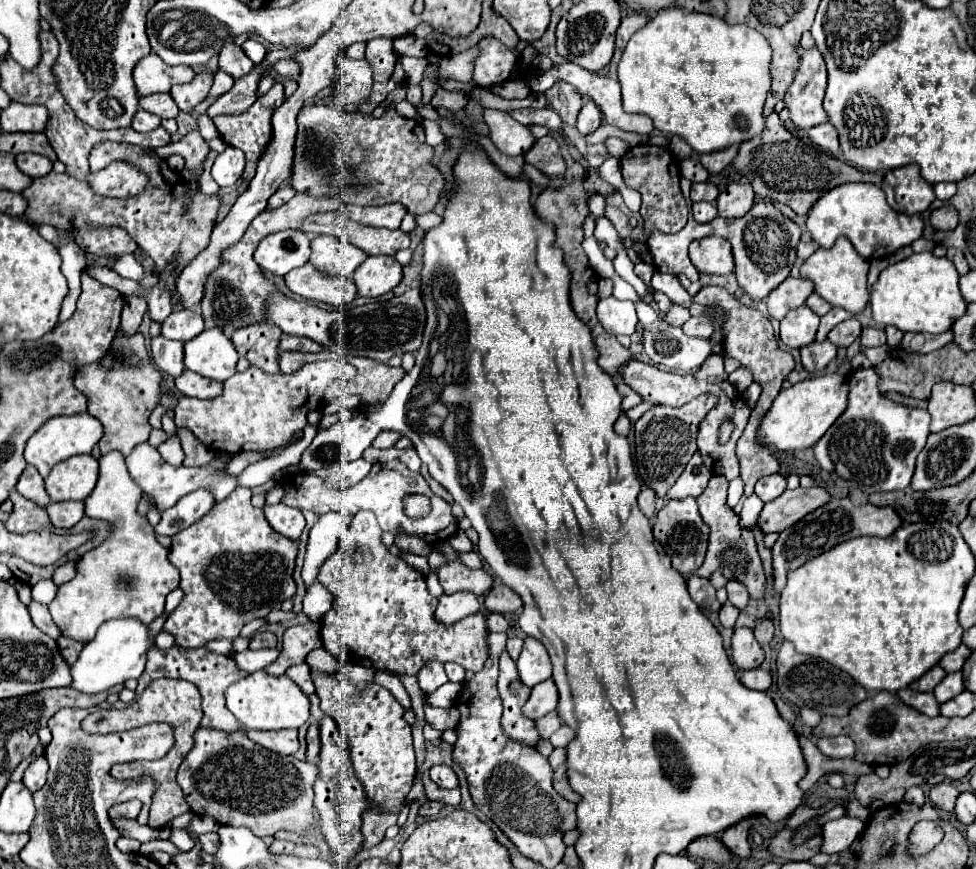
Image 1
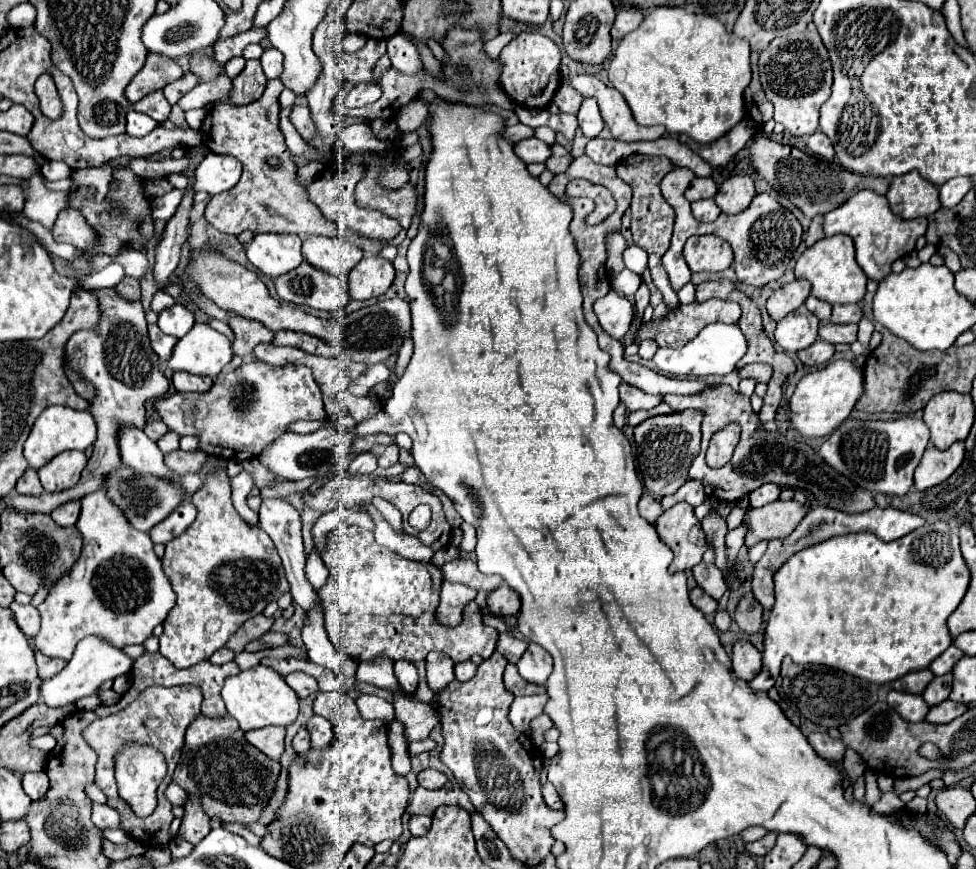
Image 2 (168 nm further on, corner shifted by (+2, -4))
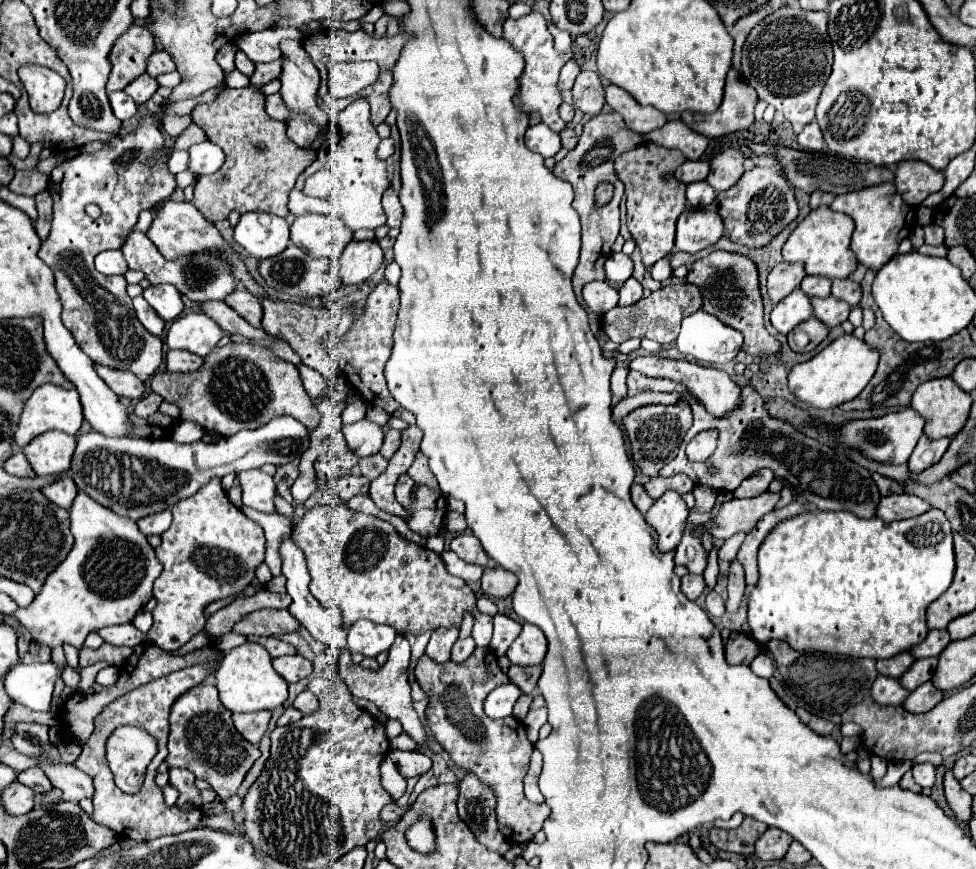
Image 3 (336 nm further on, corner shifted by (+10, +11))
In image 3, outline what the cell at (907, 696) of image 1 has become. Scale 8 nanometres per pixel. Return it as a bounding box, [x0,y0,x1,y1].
[871,676,909,706]

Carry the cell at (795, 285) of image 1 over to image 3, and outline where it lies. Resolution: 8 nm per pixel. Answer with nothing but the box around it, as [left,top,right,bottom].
[767,262,805,304]

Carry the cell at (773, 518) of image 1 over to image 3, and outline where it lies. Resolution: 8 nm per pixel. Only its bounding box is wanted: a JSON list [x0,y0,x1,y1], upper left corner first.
[711,492,779,542]

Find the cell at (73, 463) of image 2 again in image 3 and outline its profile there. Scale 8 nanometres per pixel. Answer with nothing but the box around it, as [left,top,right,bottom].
[25,430,77,476]

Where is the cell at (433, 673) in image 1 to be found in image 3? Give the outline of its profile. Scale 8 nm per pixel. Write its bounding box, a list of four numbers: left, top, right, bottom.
[425,628,459,664]

